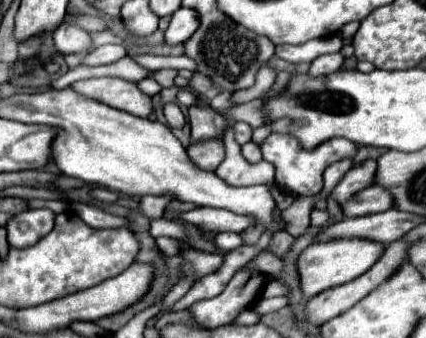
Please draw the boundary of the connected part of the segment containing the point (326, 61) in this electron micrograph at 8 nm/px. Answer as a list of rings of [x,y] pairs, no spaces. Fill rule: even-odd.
[[[335,53],[335,55],[321,55],[317,57],[313,63],[311,63],[311,69],[309,73],[319,77],[319,75],[327,75],[331,71],[339,71],[343,65],[343,55],[341,53]]]

